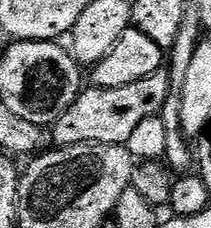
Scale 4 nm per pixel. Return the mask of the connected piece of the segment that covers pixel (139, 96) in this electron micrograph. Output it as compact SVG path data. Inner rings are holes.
M161 68L150 76L142 76L134 84L125 84L122 88L81 89L76 102L50 128L50 138L57 147L77 146L78 144L110 144L122 146L128 143L134 128L142 120L155 118L164 109L166 100L173 97L172 76L167 69Z

